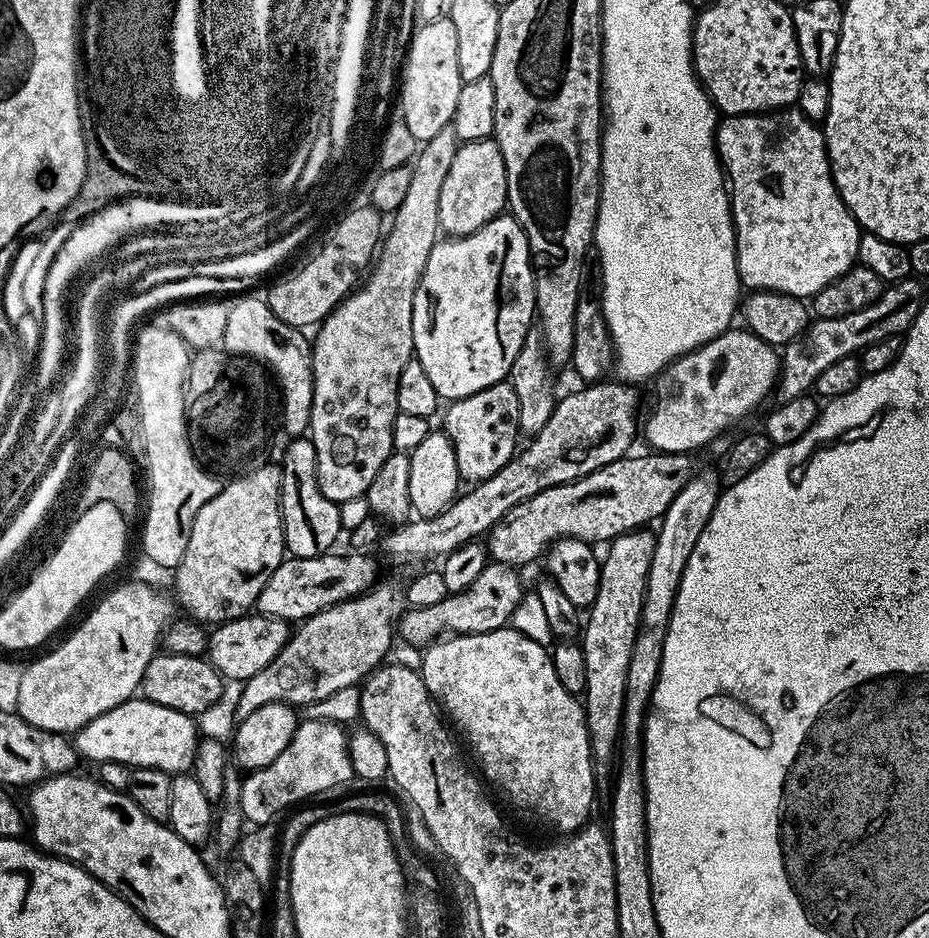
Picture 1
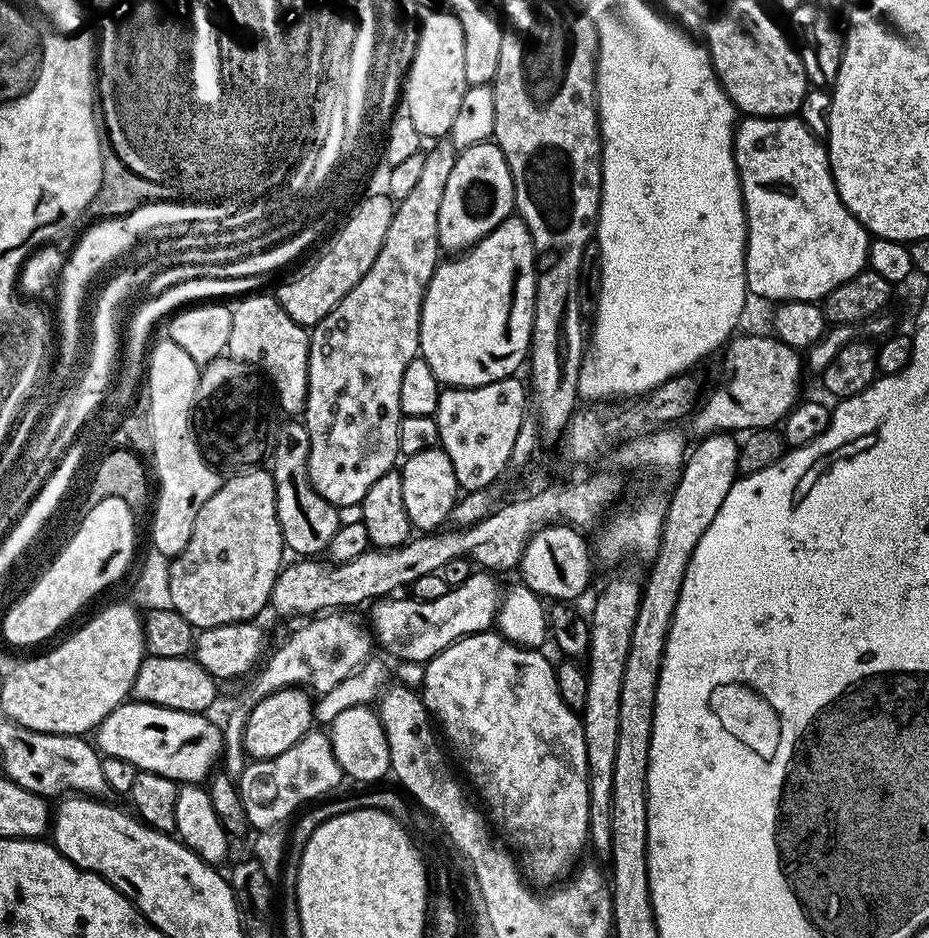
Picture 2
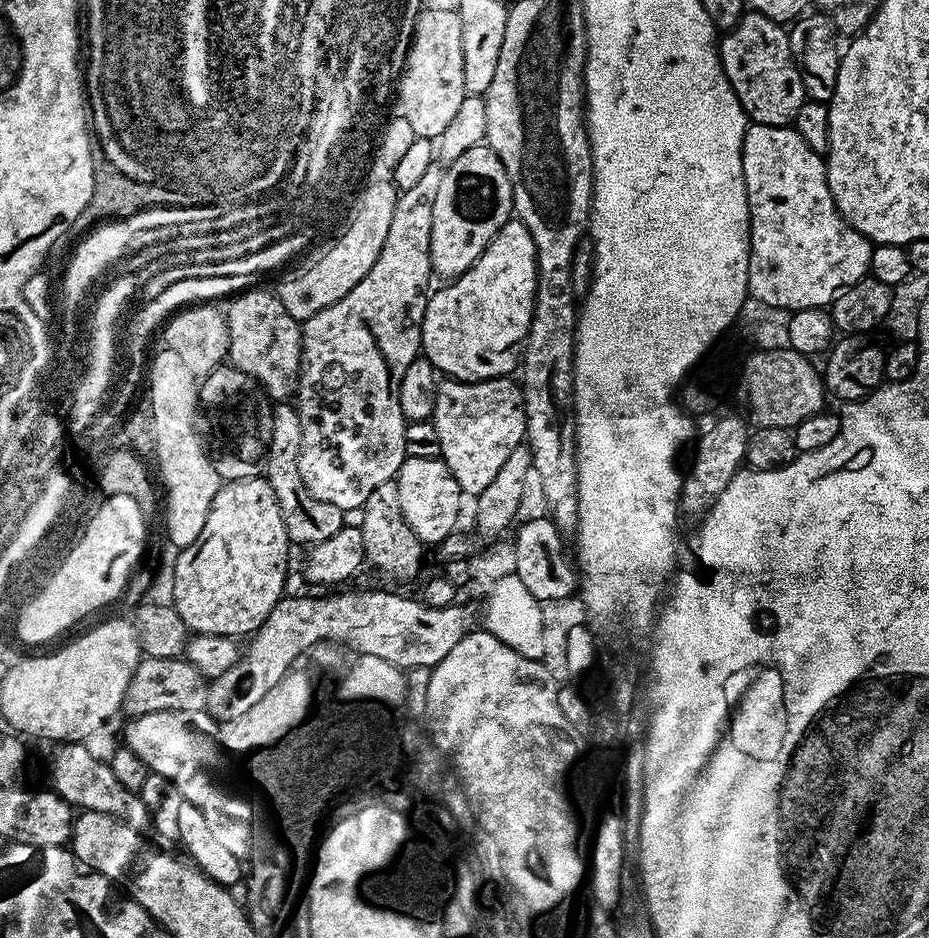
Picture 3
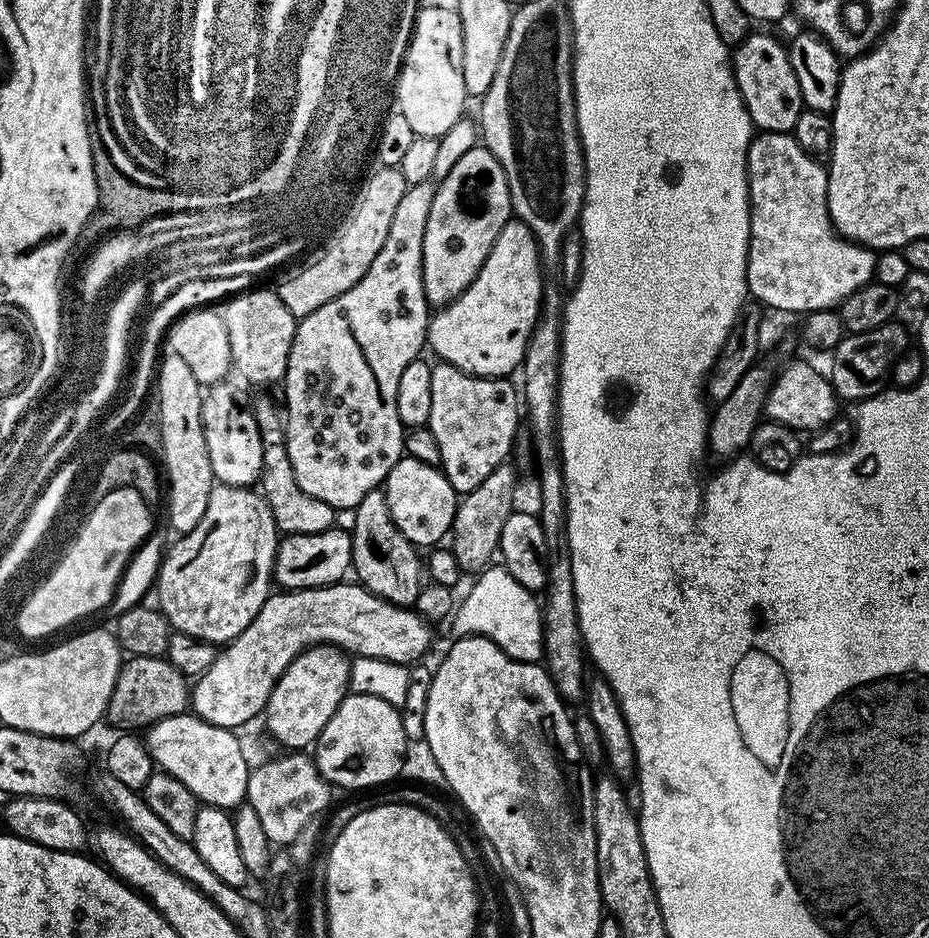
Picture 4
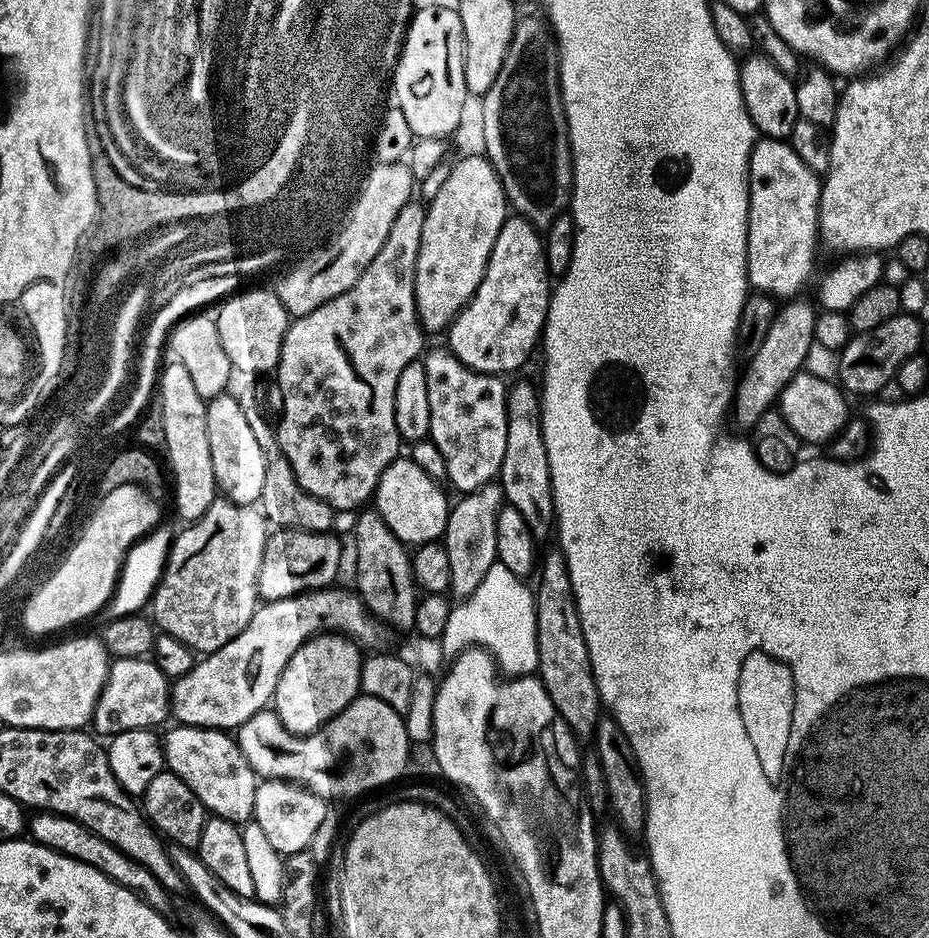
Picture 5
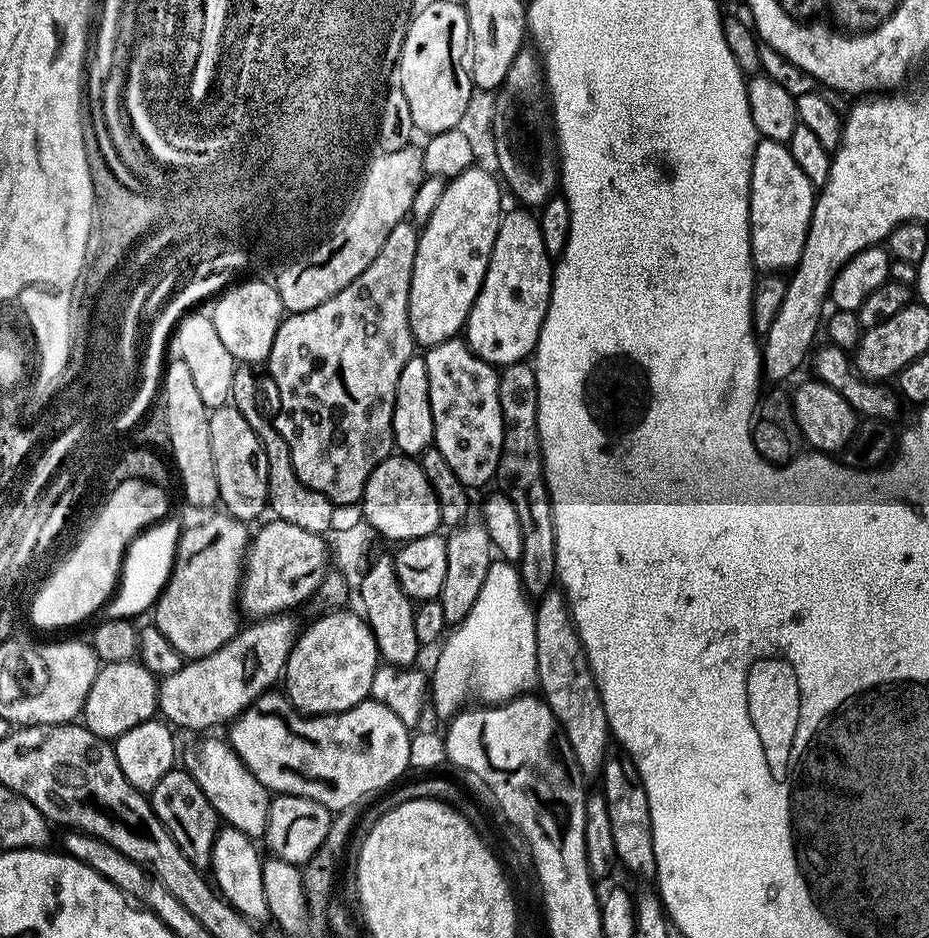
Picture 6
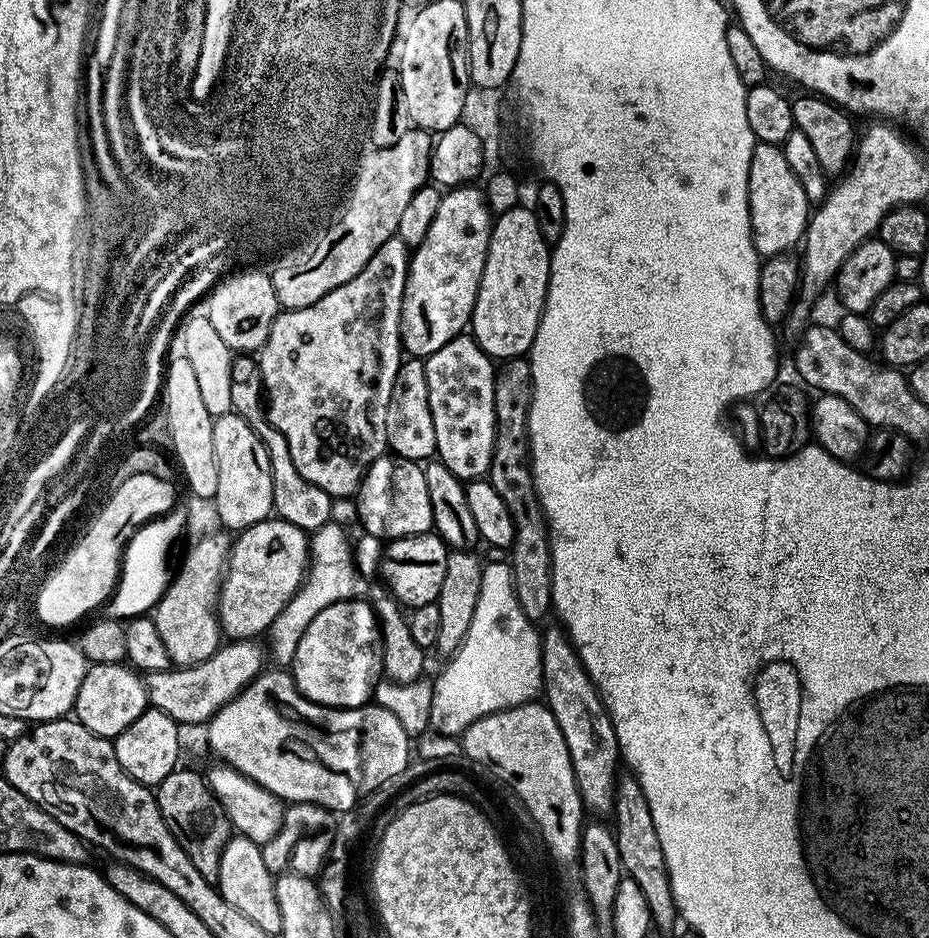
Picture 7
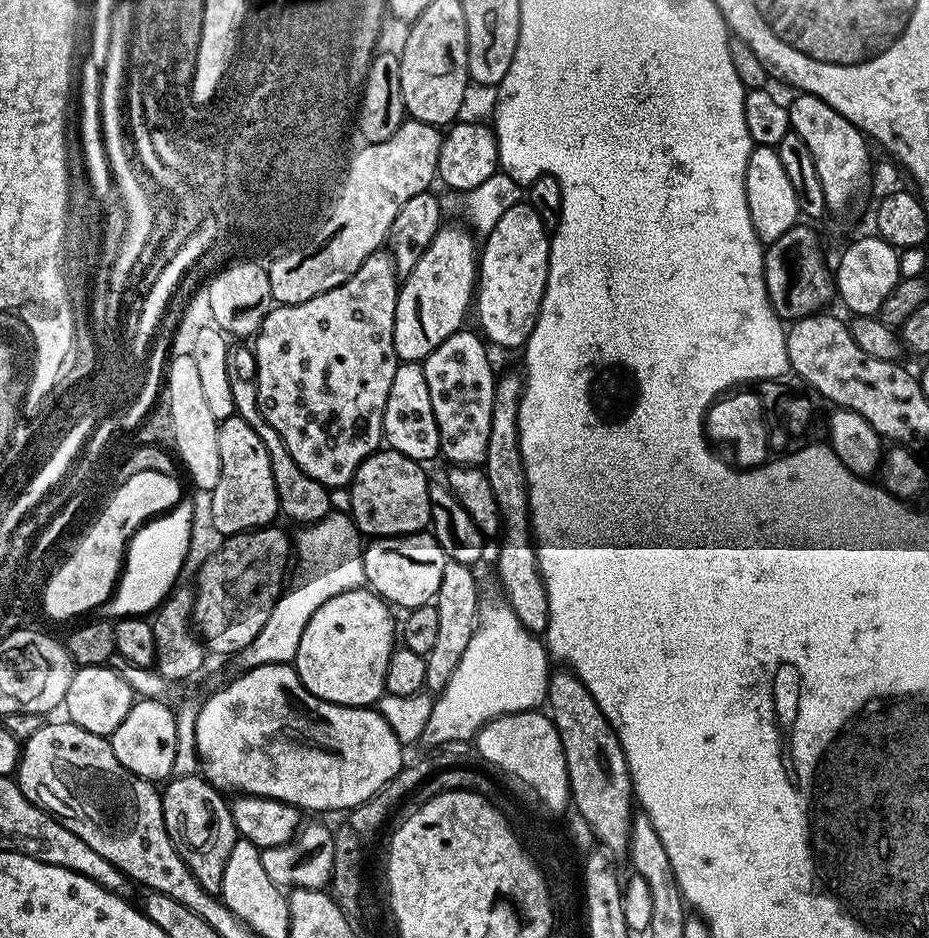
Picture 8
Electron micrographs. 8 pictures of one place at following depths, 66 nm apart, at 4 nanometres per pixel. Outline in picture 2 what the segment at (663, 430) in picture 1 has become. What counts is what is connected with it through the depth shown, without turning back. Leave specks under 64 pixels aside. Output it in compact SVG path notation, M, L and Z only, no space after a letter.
M772 334L740 335L733 335L728 341L722 352L724 365L720 368L716 385L706 392L698 407L691 413L693 437L703 438L713 432L740 434L745 430L776 428L801 399L801 353L786 346Z

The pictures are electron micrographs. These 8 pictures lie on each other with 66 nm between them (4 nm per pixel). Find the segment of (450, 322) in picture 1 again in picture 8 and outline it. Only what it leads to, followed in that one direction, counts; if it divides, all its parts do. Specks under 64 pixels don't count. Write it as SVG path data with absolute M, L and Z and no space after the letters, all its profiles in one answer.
M527 202L510 206L510 210L506 210L506 214L502 214L502 219L494 225L494 230L490 230L490 234L483 237L482 247L478 252L478 283L474 289L474 316L476 312L477 318L480 319L479 331L489 345L497 344L500 348L520 350L527 344L536 325L536 319L540 316L542 298L546 290L549 243L549 229L545 228L542 218L538 218L536 211Z

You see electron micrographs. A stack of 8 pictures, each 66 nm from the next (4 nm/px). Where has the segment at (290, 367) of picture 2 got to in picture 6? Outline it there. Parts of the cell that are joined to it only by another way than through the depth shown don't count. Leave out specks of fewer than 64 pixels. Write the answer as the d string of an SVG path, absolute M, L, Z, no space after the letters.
M248 280L245 284L233 283L220 298L221 300L210 309L210 315L214 322L214 330L221 333L220 337L222 343L226 346L226 350L230 350L232 357L245 365L263 365L270 354L270 346L274 346L274 331L252 331L255 330L256 323L259 320L264 324L270 323L269 325L271 325L273 321L279 322L284 319L286 309L284 303L280 301L280 293L276 291L269 281L267 284L264 280Z

